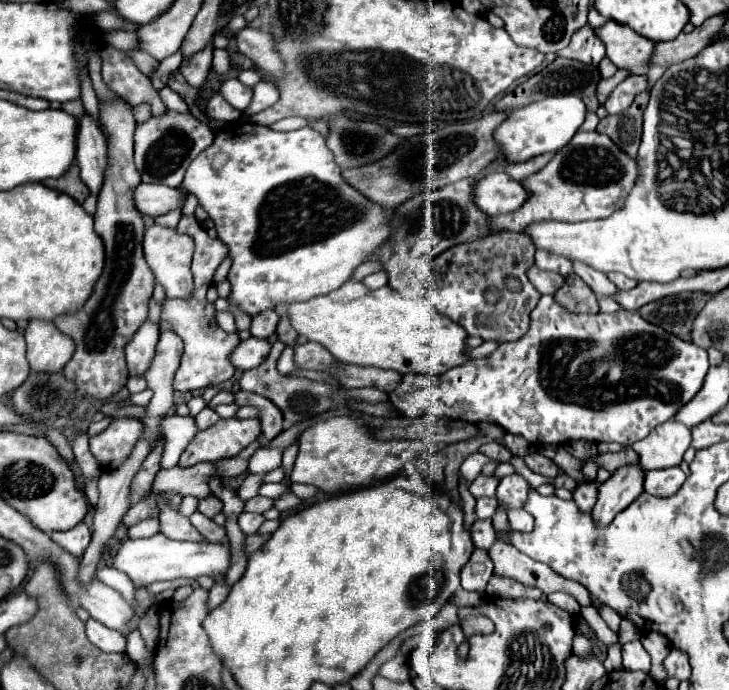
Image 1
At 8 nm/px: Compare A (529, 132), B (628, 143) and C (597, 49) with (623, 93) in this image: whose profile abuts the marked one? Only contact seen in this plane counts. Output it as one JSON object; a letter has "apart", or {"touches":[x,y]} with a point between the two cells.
{"A":"apart","B":{"touches":[631,104]},"C":"apart"}

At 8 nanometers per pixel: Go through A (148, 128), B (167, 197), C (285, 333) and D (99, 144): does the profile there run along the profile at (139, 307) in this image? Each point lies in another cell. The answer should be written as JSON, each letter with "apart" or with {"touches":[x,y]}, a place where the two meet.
{"A":{"touches":[133,154]},"B":{"touches":[133,200]},"C":"apart","D":{"touches":[107,165]}}

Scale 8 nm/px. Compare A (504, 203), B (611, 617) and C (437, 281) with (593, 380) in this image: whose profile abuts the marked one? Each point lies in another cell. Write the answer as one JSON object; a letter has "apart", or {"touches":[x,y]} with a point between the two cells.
{"A":"apart","B":"apart","C":{"touches":[529,324]}}

